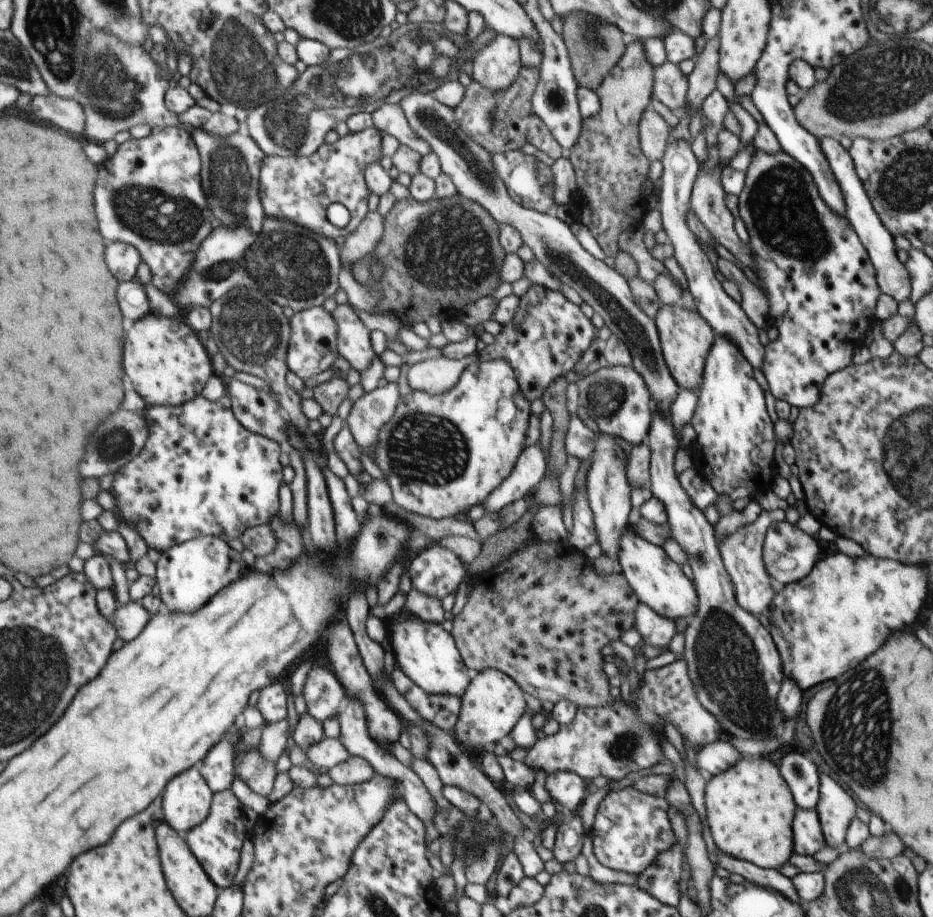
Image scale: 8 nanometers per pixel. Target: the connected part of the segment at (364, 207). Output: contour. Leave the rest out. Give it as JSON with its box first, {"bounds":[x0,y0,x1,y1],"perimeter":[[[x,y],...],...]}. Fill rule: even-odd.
{"bounds":[259,126,383,240],"perimeter":[[[374,126],[357,133],[348,133],[340,137],[337,142],[325,143],[318,147],[314,154],[307,157],[277,157],[265,156],[259,174],[259,195],[266,217],[278,217],[285,221],[292,221],[305,229],[336,240],[347,237],[364,220],[368,214],[368,196],[371,190],[365,181],[365,171],[372,163],[380,162],[383,157],[381,151],[382,133]],[[334,202],[340,202],[350,212],[351,217],[347,226],[338,228],[332,225],[326,217],[326,208]]]}

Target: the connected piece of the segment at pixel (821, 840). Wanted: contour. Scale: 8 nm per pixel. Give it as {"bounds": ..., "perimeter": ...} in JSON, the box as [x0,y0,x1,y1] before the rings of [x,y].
{"bounds":[792,808,826,856],"perimeter":[[[798,808],[792,823],[792,830],[795,854],[813,856],[826,845],[821,822],[815,808]]]}

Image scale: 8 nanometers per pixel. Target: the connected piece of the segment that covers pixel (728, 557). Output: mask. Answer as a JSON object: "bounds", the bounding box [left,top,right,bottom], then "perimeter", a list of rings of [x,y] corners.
{"bounds":[719,509,787,616],"perimeter":[[[774,509],[771,511],[762,511],[759,517],[749,525],[741,526],[732,534],[726,535],[719,540],[719,549],[721,557],[728,571],[729,577],[732,578],[735,586],[735,595],[737,603],[746,609],[750,614],[760,616],[769,610],[772,599],[776,594],[772,577],[765,569],[764,563],[764,537],[767,530],[774,524],[784,521],[787,513],[782,509]]]}

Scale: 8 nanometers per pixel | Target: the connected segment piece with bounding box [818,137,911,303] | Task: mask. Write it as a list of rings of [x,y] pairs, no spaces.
[[[824,137],[818,139],[822,152],[826,155],[830,163],[832,172],[840,185],[845,198],[845,217],[856,231],[860,242],[868,251],[870,260],[876,269],[876,280],[882,293],[895,298],[897,302],[908,300],[911,295],[911,282],[908,278],[907,268],[897,255],[897,247],[894,243],[893,234],[884,226],[882,219],[878,216],[876,210],[870,202],[869,196],[864,190],[862,181],[855,171],[851,154],[846,147],[840,143],[838,138]]]

